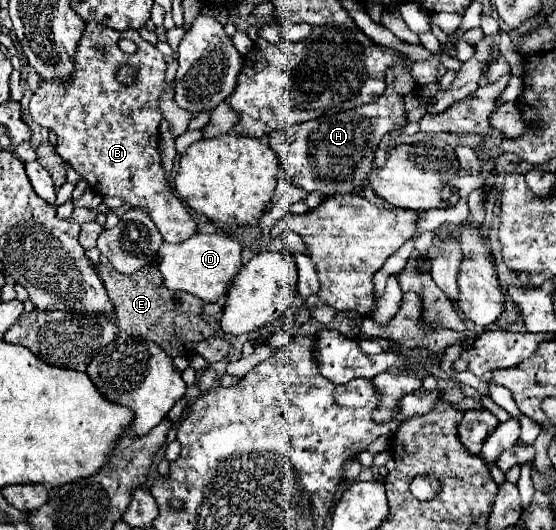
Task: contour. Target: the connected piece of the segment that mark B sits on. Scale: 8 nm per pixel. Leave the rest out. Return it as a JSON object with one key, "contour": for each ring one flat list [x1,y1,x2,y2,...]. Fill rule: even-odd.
{"contour":[[87,22,75,52,75,80,71,84,41,82,29,102,29,112,39,126,45,126,57,132,55,150,65,162,71,164,71,168,77,174,81,174,81,178,87,180,91,190,95,190,101,196,117,196,131,208,149,210,149,216,159,228,165,242,183,242,191,234,195,234,195,218,165,182,165,170,161,166,161,154,159,154,159,124,163,116,159,114,157,98,159,98,159,92,163,90,165,68,167,64,163,54,155,50,153,44,145,42,137,30,117,32,103,24],[121,38,133,40,137,44,137,52,133,54,121,52,117,46],[121,66,131,66,137,70,135,84,127,86,117,80,117,72]]}

